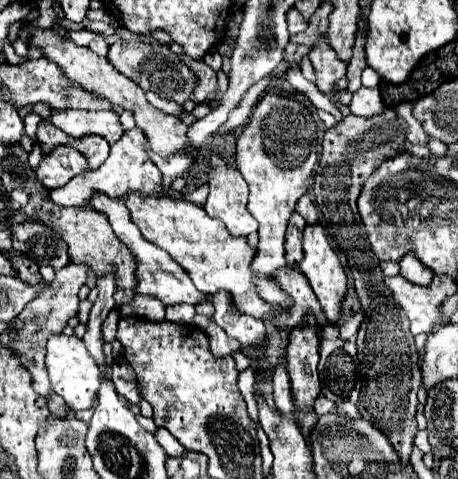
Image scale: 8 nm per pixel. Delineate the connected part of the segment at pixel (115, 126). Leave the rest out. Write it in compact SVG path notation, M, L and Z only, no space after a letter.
M53 109L49 123L63 129L67 135L75 139L83 137L85 133L97 133L105 137L109 143L115 143L115 131L123 131L115 111L81 111L81 109L59 111L59 109Z

